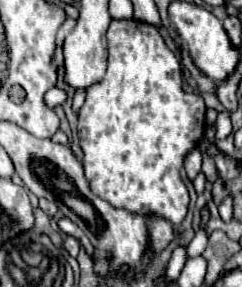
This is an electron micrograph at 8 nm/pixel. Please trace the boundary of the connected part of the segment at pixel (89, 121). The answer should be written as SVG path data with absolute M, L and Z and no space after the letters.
M120 19L108 27L108 69L102 83L86 91L86 101L78 113L78 135L84 151L84 171L90 189L114 207L134 211L138 215L158 213L172 225L184 221L188 211L188 191L180 179L180 169L188 151L192 151L204 135L204 101L182 87L180 61L166 47L154 25Z

